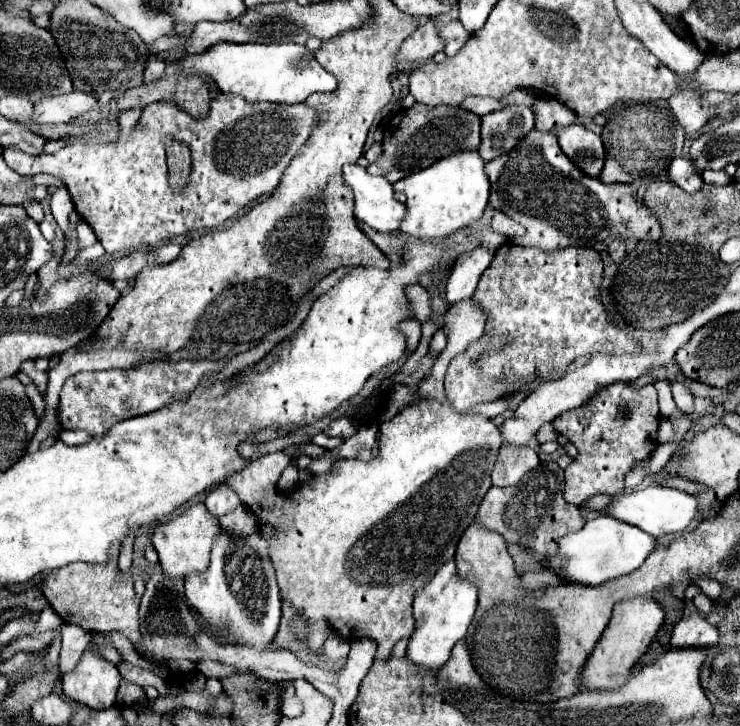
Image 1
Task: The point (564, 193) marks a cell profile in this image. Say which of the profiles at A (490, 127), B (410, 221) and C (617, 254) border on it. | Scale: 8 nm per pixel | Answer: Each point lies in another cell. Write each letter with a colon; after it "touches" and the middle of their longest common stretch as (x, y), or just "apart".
A: touches (510, 149)
B: touches (489, 182)
C: touches (617, 238)

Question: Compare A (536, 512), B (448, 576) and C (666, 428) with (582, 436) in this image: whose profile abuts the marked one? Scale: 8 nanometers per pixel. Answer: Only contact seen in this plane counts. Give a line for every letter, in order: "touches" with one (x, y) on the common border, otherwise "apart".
A: touches (563, 492)
B: apart
C: touches (657, 431)

